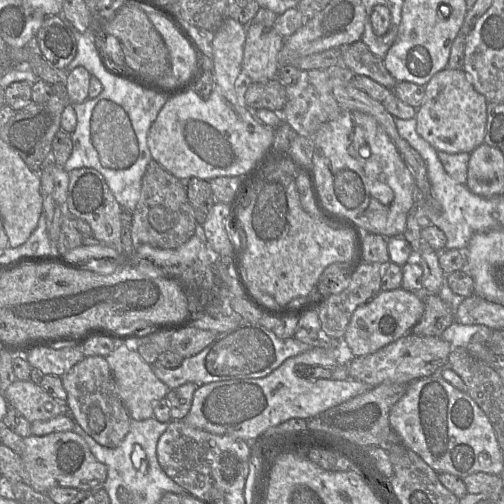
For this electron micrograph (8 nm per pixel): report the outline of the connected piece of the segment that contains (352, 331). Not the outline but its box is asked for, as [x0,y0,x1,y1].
[343,288,424,357]

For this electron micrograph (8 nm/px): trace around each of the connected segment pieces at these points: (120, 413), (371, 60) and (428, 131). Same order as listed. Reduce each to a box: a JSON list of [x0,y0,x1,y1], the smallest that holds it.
[[61,357,131,448],[335,40,397,89],[417,67,487,153]]

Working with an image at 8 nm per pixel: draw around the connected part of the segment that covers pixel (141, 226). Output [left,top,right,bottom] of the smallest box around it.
[130,160,197,252]

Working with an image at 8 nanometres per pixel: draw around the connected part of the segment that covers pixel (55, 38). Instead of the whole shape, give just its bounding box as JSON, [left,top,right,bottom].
[36,15,77,70]

